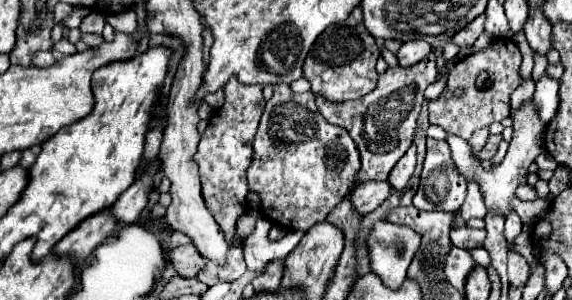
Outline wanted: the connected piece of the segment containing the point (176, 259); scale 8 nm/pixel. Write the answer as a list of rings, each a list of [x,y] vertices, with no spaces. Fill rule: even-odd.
[[[191,243],[171,249],[169,251],[169,261],[175,267],[177,275],[181,275],[181,277],[195,277],[197,271],[205,263],[205,259],[197,253],[197,249]]]

